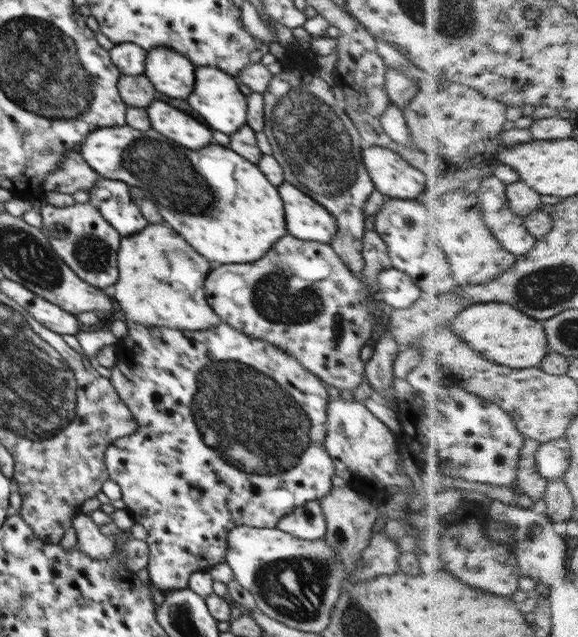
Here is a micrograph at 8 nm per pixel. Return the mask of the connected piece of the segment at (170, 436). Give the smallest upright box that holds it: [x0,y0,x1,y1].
[104,321,335,594]

